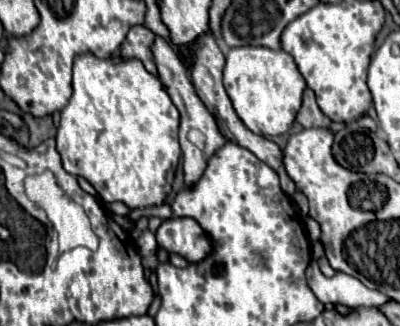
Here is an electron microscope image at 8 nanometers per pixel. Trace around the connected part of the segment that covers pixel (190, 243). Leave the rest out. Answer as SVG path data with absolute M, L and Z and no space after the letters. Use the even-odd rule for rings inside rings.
M192 218L164 220L156 232L156 240L158 246L184 256L192 264L202 262L214 250L210 236Z

